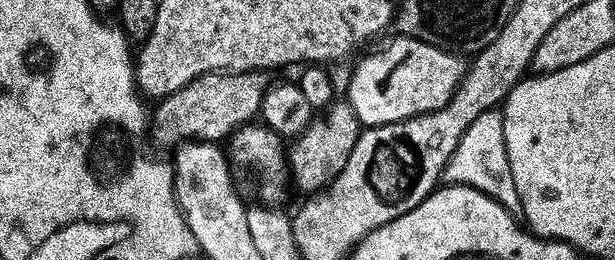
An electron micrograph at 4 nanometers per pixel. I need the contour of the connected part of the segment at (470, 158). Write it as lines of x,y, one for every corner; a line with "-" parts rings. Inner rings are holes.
493,111
480,116
460,139
451,161
446,165
444,181
447,186
463,185
480,191
498,201
516,219
522,217
520,194
516,192
516,179
512,179
512,167
508,163
508,149
504,143
504,119
502,113

